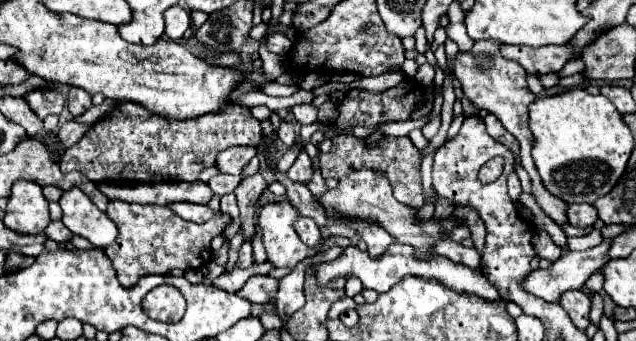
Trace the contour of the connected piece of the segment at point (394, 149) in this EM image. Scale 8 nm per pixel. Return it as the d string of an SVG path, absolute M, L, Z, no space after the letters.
M336 136L332 140L332 148L326 154L320 154L320 166L322 166L322 176L324 178L344 178L346 172L350 170L362 170L362 168L376 168L388 172L392 190L396 200L402 204L408 204L412 208L420 208L424 204L424 194L420 188L420 152L416 146L410 142L410 138L388 138L388 144L380 144L380 148L364 148L362 138L354 136Z

